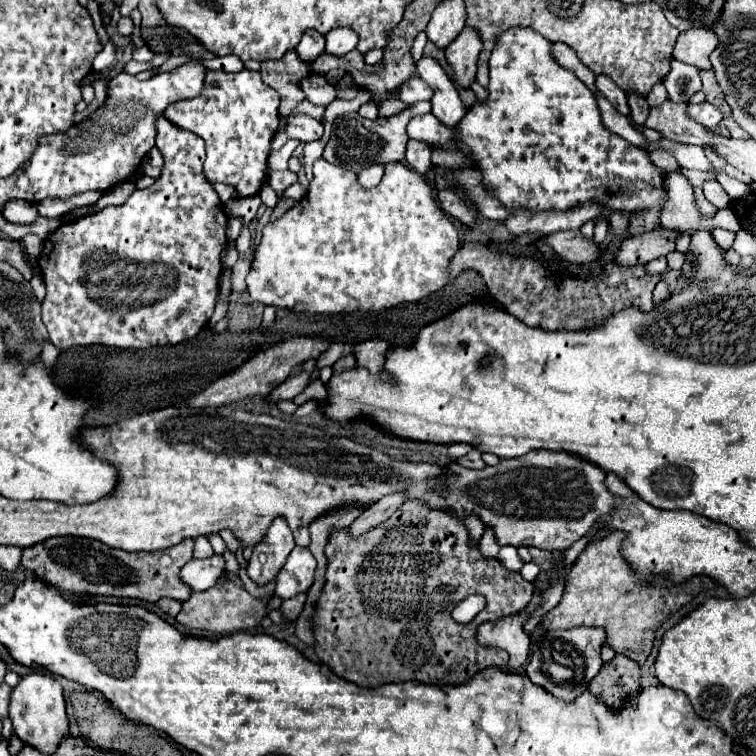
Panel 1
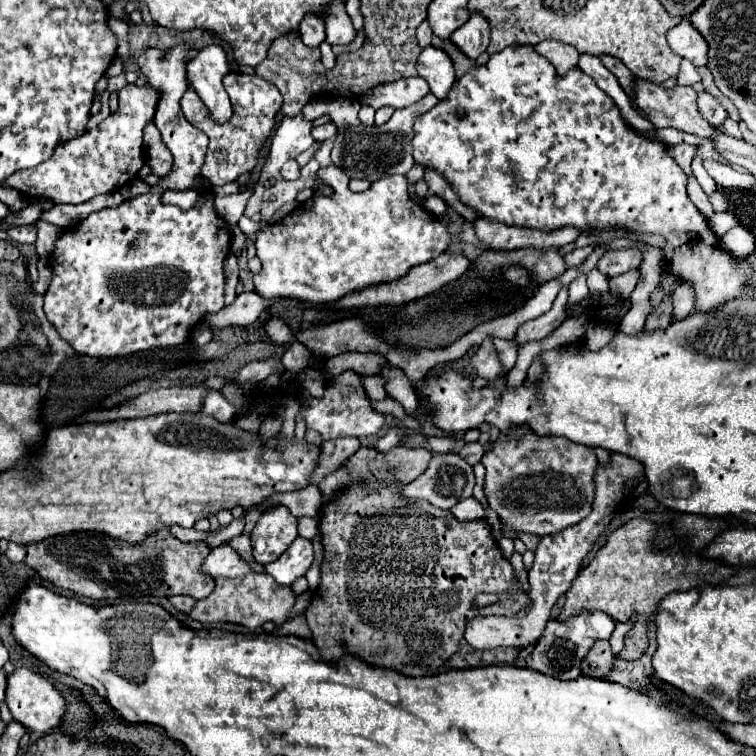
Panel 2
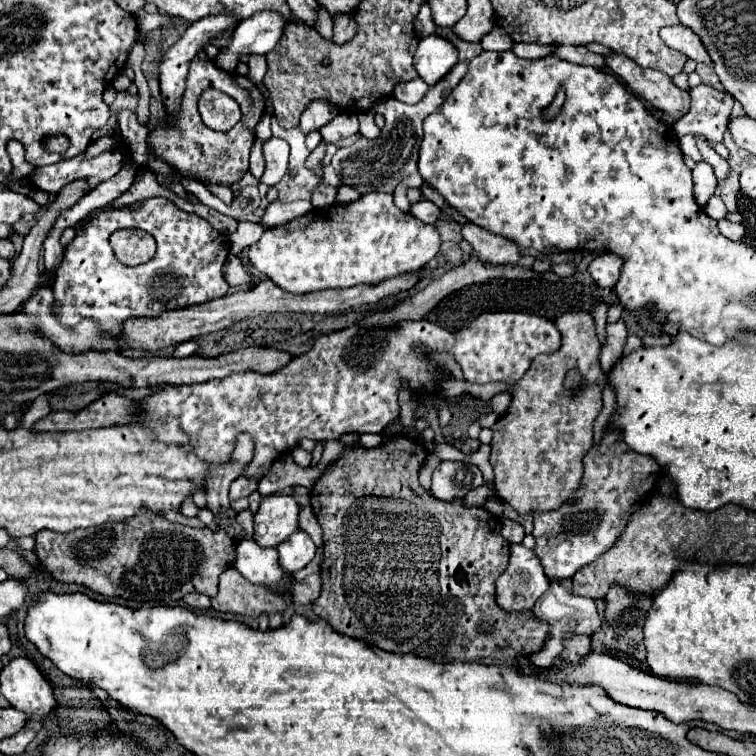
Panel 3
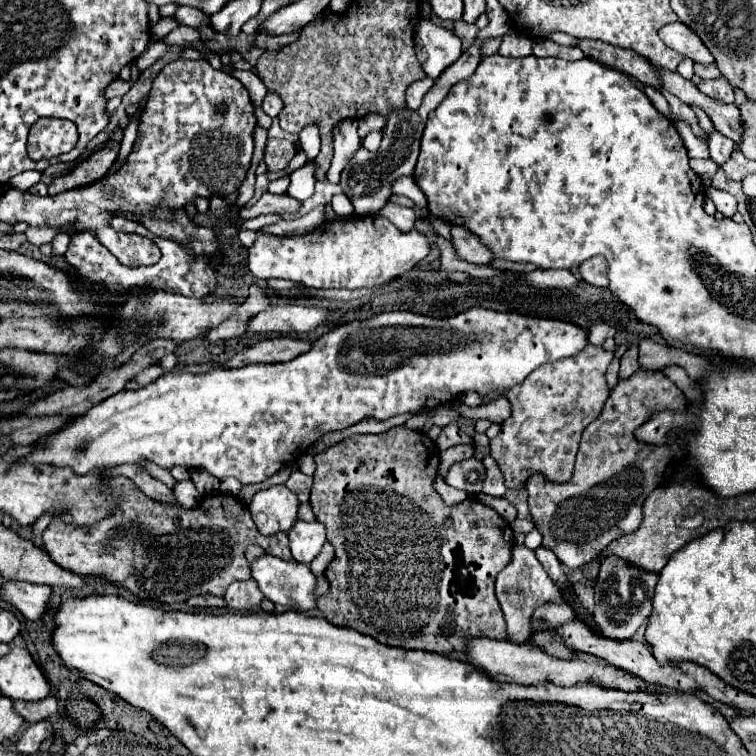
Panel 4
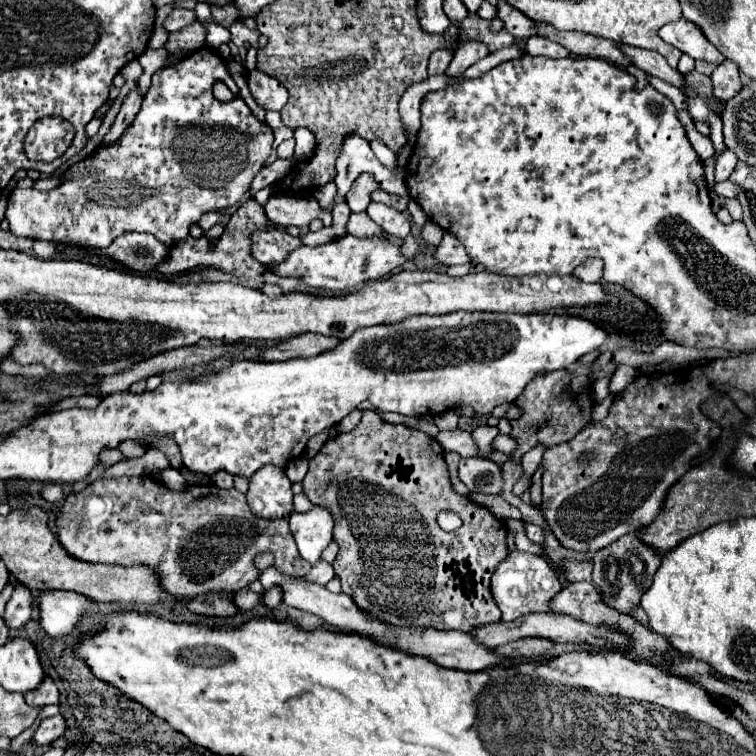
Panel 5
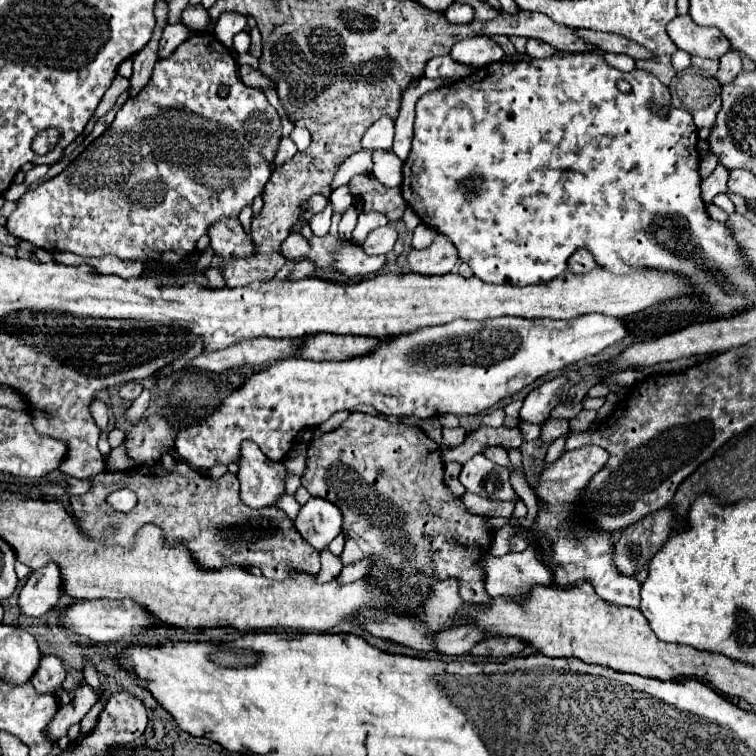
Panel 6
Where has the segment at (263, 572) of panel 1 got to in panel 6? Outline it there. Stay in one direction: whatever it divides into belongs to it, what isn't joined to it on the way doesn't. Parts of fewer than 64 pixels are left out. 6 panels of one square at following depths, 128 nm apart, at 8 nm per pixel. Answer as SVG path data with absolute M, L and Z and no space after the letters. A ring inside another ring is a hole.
M246 440L240 450L240 498L252 508L272 506L284 492L286 468L282 462L268 460L256 444Z

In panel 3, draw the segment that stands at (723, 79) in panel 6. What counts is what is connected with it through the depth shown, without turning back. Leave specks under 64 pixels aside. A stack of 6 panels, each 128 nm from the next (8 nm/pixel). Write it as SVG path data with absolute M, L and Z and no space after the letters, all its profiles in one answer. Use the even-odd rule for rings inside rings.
M706 84L692 88L690 98L692 106L688 114L672 128L678 132L678 136L704 134L710 142L722 142L734 98L728 96L728 92L716 88L712 90Z

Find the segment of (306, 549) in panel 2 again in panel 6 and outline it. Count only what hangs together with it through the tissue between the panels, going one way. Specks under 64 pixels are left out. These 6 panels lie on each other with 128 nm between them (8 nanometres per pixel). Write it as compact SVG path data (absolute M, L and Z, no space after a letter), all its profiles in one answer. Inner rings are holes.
M312 496L296 518L296 528L316 550L324 550L342 530L342 512L330 500Z

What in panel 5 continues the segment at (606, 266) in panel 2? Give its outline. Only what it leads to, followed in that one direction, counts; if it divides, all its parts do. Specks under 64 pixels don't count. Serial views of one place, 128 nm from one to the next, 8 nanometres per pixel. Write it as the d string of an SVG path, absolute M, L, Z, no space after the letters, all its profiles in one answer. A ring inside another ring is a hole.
M588 258L584 264L580 264L574 270L574 276L582 282L600 282L602 280L602 260L600 258Z

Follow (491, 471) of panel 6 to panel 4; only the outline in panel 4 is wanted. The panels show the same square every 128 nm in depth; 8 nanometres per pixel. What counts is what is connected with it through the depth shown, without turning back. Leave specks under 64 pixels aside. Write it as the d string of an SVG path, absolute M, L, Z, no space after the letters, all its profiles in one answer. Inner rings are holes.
M474 458L456 462L446 476L446 484L460 488L468 494L478 494L484 486L484 480L486 480L486 468L480 460Z

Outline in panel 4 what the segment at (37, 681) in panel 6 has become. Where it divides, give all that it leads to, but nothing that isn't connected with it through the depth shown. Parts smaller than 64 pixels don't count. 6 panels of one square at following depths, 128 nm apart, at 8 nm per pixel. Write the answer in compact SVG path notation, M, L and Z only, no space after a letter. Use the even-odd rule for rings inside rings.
M48 694L44 700L36 700L36 702L16 700L14 710L20 716L24 716L26 722L40 722L40 720L46 720L48 716L52 716L58 710L58 700L52 694Z

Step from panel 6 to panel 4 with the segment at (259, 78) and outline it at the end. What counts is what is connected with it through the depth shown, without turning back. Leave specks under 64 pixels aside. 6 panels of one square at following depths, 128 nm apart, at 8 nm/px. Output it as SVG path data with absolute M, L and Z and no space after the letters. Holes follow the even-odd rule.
M268 92L262 102L262 108L270 118L276 118L282 112L282 106L284 106L284 102L280 100L280 96L276 96L276 92Z

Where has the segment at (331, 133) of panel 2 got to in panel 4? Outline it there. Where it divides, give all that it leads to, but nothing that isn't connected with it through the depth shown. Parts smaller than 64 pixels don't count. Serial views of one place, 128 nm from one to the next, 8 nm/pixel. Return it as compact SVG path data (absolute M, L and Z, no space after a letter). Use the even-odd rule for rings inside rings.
M344 120L342 124L336 124L334 130L334 158L332 166L328 170L328 180L338 184L342 170L348 166L348 160L356 154L356 150L362 146L362 138L358 136L358 122L356 120Z

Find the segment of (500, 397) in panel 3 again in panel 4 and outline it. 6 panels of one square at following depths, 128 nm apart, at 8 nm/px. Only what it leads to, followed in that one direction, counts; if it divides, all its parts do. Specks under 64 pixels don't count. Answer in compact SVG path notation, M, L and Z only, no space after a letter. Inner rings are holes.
M498 398L498 400L490 402L490 404L486 404L486 406L476 406L476 408L462 406L460 410L462 410L462 414L464 414L466 418L472 418L472 420L488 418L490 422L500 422L500 424L512 414L510 404L508 404L506 398Z

